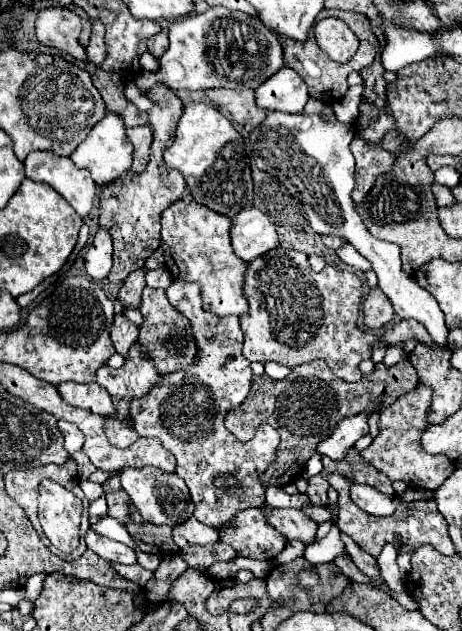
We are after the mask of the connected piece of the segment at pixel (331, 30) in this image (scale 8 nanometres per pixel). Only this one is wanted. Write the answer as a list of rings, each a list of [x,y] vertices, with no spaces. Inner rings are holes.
[[[328,17],[316,23],[314,27],[316,41],[324,53],[328,53],[334,61],[348,61],[360,45],[360,39],[348,29],[348,25],[336,17]]]

